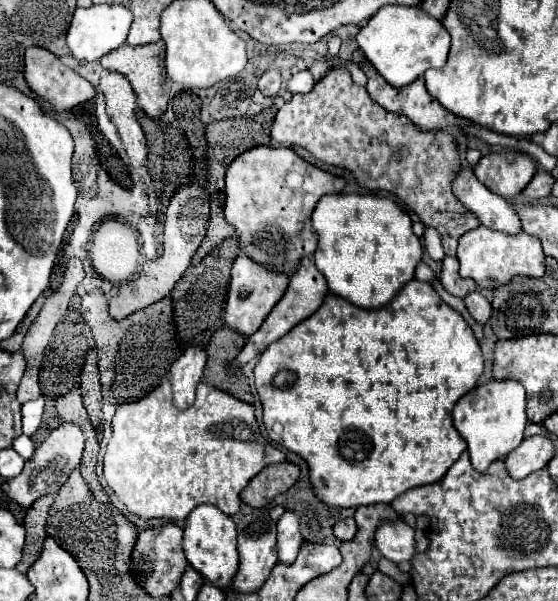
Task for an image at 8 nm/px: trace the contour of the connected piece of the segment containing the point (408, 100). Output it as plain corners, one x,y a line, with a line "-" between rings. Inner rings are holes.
364,63
364,65
362,65
362,71
364,71
366,77
368,77
366,89
368,89
370,97
372,97
378,105
382,105
386,111
394,111
394,113
400,113
400,115
408,117
408,119
410,119
416,127
420,127
422,131
442,131
442,129
448,129
448,127
460,127
460,129
462,129
462,127
472,125
470,121
466,121
466,119
462,119
462,117
456,117
456,115
452,115
450,111
446,111
446,109
426,91
422,77
418,77
418,81
414,81
414,85
408,85
406,89
394,89
390,83
384,81
384,77
380,77
378,73
374,73
374,67
372,67
370,63

